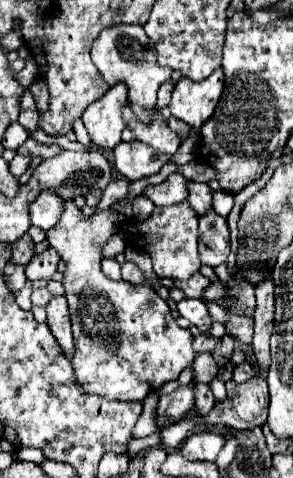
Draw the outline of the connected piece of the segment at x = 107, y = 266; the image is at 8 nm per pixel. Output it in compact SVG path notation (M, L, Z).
M104 258L102 260L102 272L112 278L112 280L122 280L122 274L120 274L120 264L116 260L108 260Z

